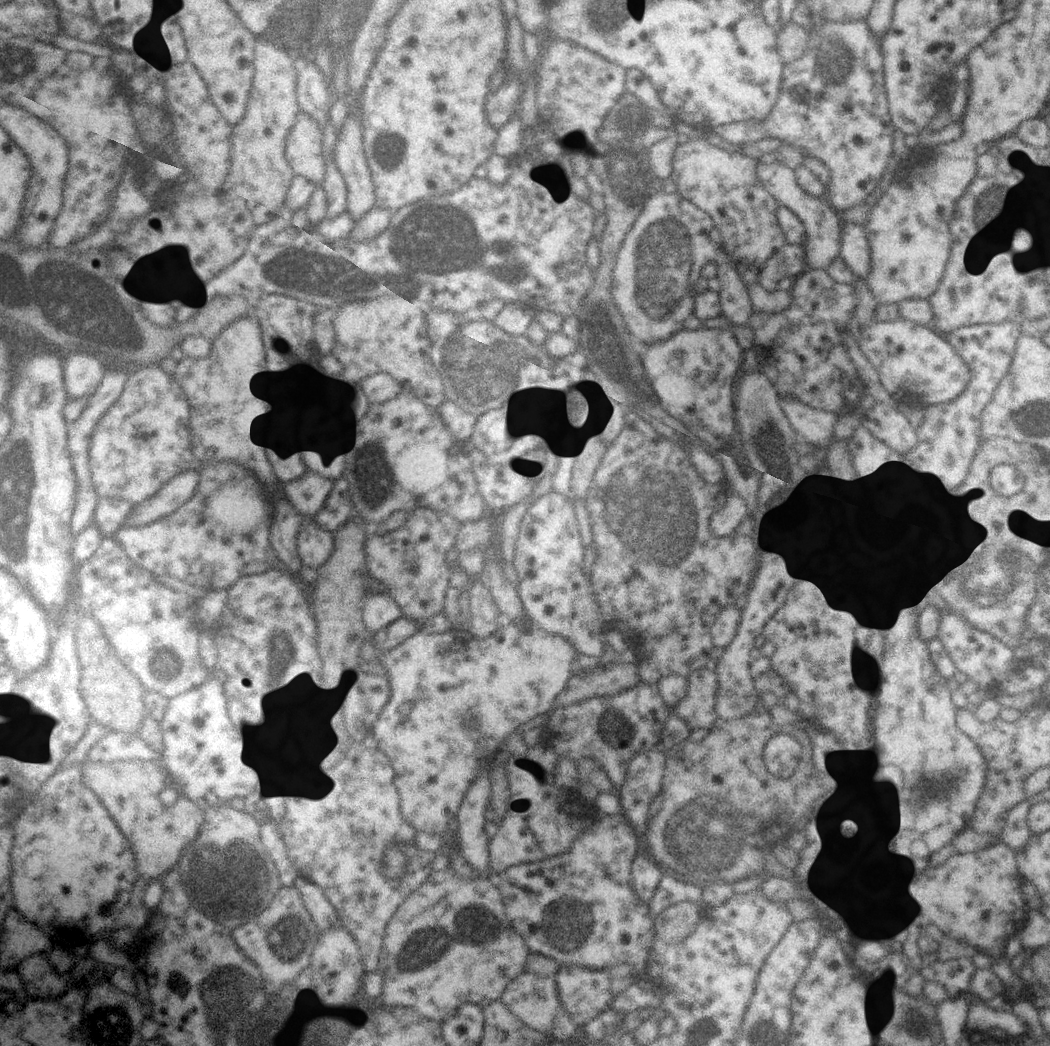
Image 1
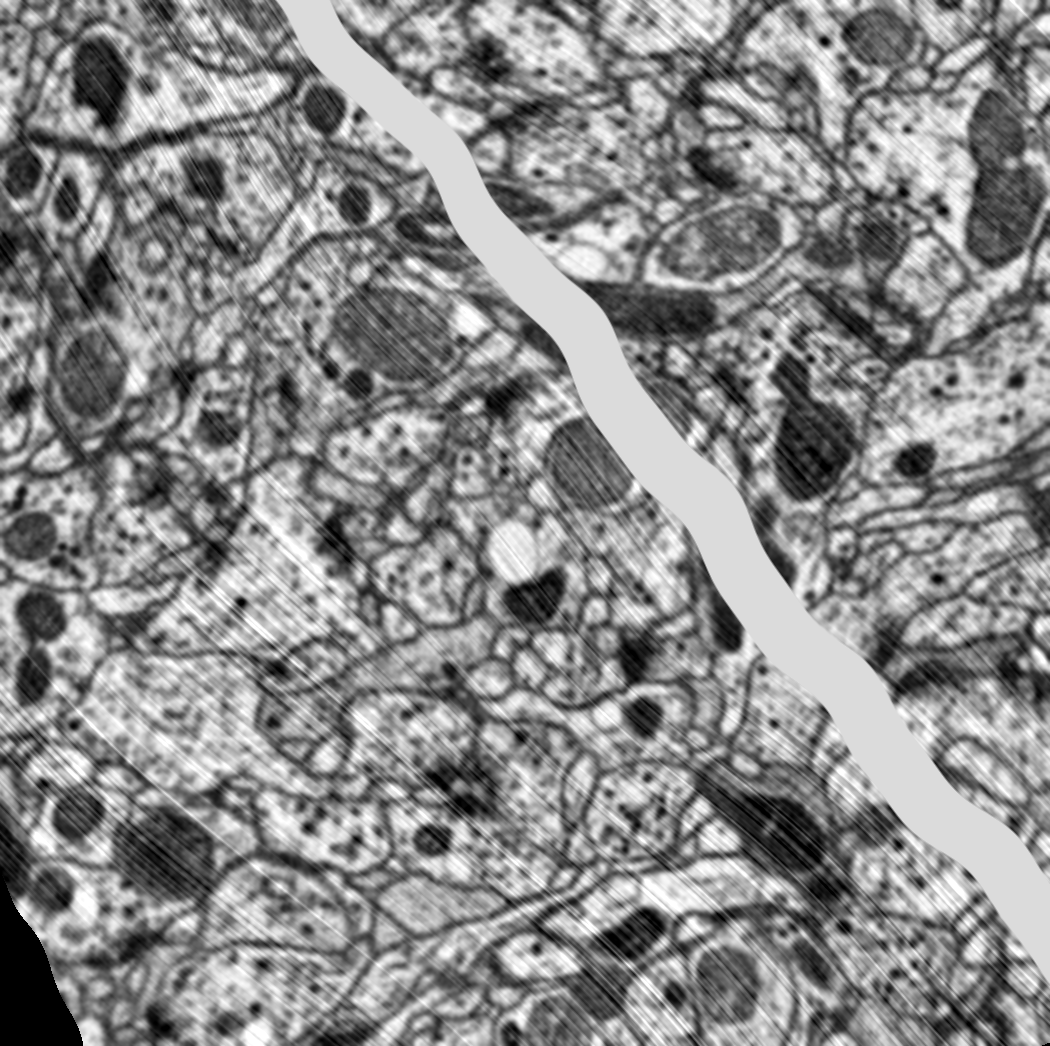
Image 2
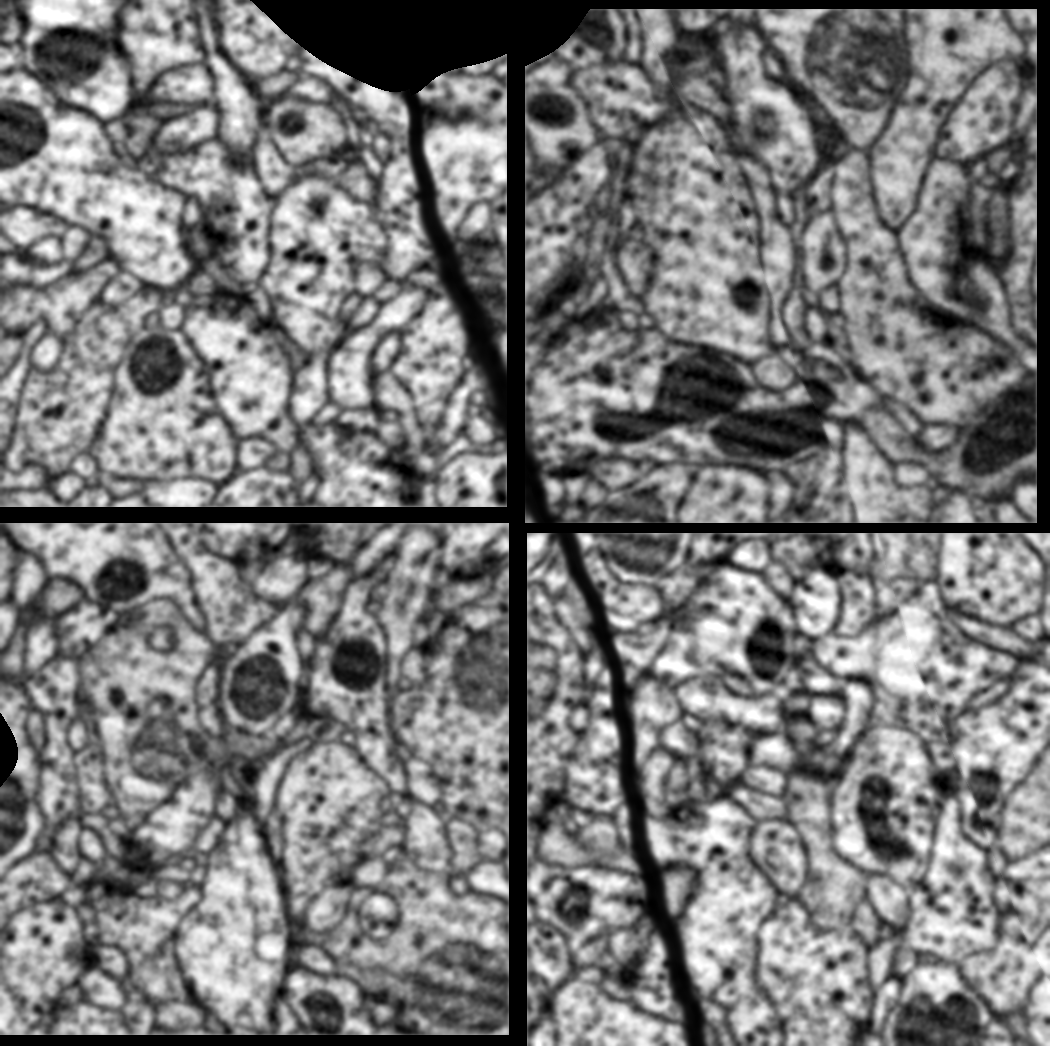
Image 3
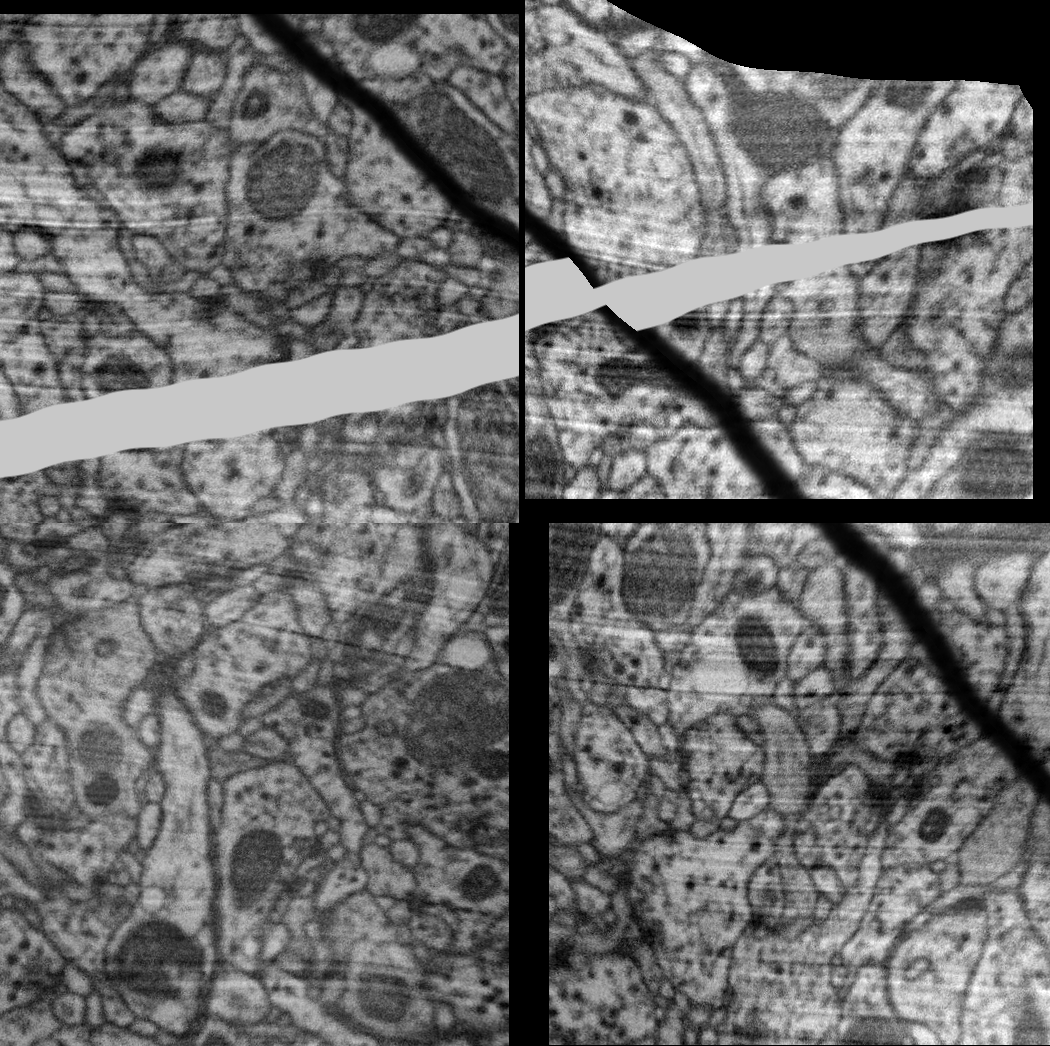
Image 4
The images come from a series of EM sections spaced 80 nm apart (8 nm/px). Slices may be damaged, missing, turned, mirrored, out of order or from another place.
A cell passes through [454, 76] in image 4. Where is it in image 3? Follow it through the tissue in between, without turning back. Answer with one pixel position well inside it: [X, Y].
[556, 118]

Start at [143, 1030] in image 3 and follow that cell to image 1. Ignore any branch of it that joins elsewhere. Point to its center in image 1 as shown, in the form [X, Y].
[1014, 833]

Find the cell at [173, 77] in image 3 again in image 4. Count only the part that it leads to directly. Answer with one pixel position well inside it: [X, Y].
[157, 77]

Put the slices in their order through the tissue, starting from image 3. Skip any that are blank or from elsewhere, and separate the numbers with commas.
3, 1, 2, 4

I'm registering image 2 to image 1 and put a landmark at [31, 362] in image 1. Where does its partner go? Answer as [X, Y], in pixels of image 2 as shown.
[742, 885]

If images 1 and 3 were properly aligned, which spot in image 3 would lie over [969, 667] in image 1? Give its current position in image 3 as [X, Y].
[180, 840]

